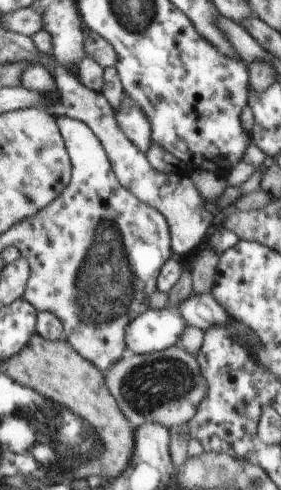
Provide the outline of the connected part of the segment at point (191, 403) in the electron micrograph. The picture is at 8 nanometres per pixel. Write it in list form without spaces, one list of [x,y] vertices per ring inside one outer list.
[[[180,344],[145,355],[124,354],[110,365],[105,383],[124,416],[134,426],[158,423],[170,430],[189,422],[207,389],[197,358]]]

